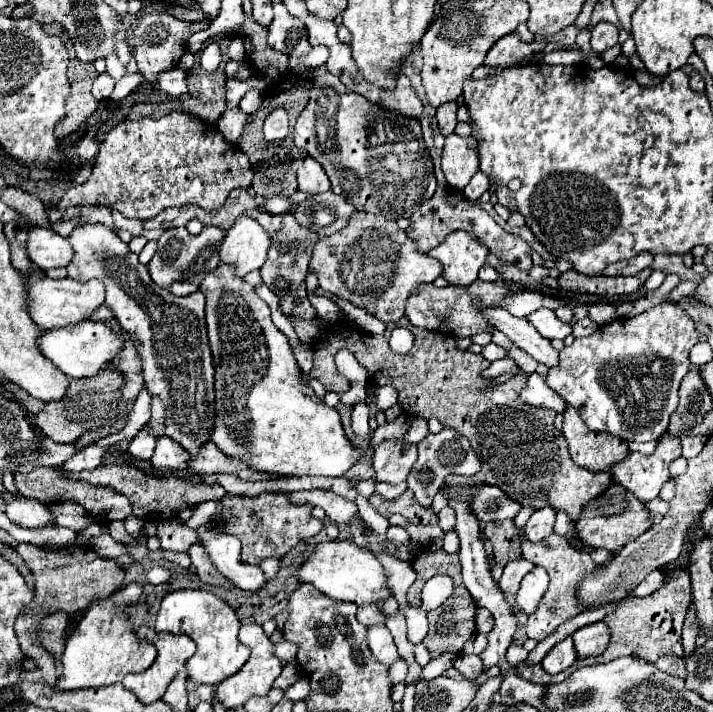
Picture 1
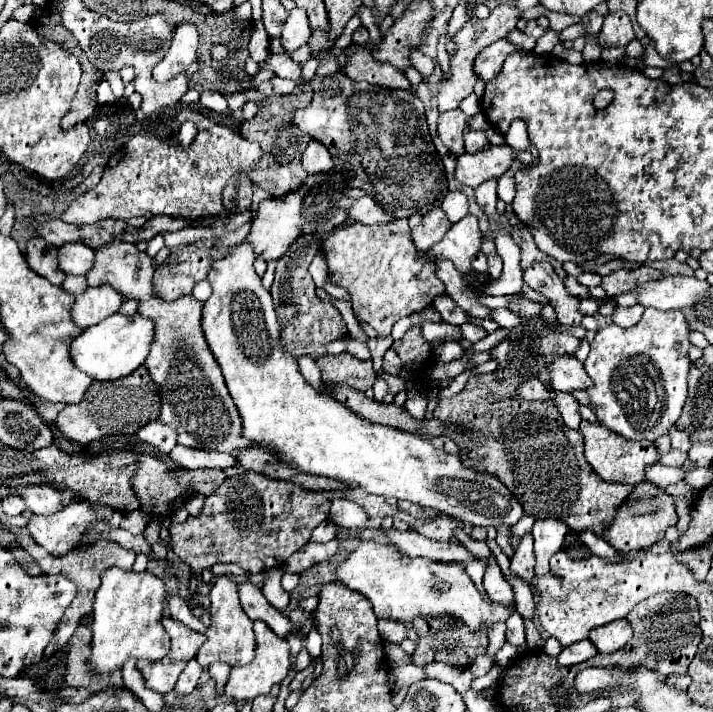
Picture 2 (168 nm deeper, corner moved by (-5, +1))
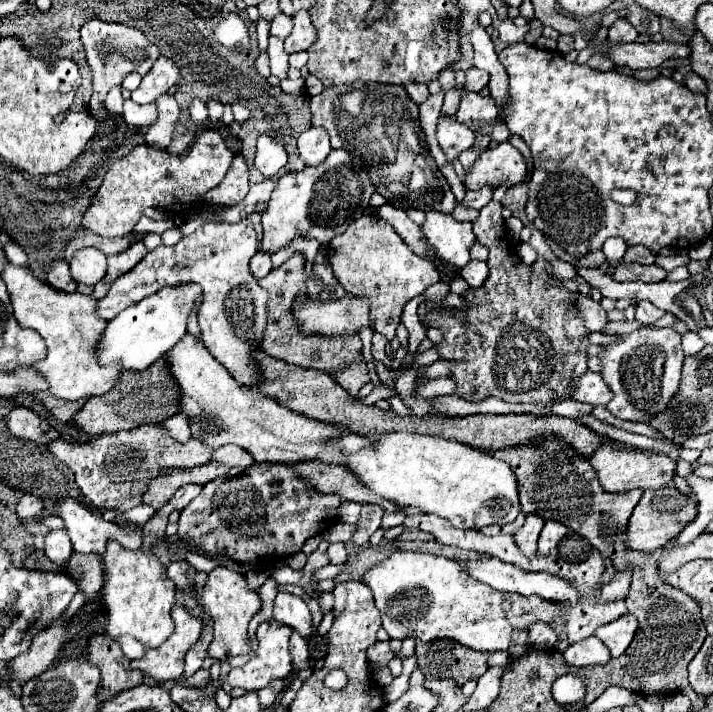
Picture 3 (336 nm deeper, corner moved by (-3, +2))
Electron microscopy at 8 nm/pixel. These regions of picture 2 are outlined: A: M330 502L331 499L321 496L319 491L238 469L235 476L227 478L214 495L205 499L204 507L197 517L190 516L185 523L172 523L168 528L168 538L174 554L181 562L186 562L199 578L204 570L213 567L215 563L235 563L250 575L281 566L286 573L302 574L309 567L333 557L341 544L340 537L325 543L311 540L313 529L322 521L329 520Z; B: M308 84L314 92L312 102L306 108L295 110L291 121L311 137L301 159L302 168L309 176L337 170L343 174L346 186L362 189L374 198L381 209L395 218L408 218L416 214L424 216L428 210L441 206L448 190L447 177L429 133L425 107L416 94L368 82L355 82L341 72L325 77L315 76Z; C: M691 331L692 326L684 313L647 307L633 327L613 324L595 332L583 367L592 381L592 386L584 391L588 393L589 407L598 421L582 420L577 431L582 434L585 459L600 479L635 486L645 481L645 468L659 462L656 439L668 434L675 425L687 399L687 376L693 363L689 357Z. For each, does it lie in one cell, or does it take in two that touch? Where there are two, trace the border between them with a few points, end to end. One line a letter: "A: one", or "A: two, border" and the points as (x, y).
A: two, border (310, 540), (302, 544), (283, 565)
B: two, border (311, 140), (317, 140), (329, 152), (335, 169)
C: two, border (596, 422), (599, 422), (625, 439), (650, 440), (655, 444)

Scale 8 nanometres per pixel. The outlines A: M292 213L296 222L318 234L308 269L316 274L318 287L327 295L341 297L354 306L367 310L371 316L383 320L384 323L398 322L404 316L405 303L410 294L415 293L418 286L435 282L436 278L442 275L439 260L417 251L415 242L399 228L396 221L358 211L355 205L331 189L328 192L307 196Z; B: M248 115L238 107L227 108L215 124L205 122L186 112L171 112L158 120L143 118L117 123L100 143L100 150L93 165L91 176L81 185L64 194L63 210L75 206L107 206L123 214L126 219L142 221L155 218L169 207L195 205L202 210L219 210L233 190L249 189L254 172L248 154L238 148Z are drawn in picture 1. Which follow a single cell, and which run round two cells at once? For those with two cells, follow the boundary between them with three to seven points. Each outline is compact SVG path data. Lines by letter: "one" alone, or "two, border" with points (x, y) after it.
A: two, border (358, 211), (348, 219), (347, 225), (340, 230), (328, 235), (318, 236)
B: two, border (215, 124), (215, 128), (231, 144), (237, 145)

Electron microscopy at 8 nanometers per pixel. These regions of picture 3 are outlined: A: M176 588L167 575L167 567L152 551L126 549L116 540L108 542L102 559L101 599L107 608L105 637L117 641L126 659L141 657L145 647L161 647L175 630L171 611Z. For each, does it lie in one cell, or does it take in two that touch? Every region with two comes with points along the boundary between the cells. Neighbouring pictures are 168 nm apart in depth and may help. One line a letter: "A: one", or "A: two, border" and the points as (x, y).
A: two, border (116, 640), (122, 635), (128, 635), (136, 638), (144, 647)

